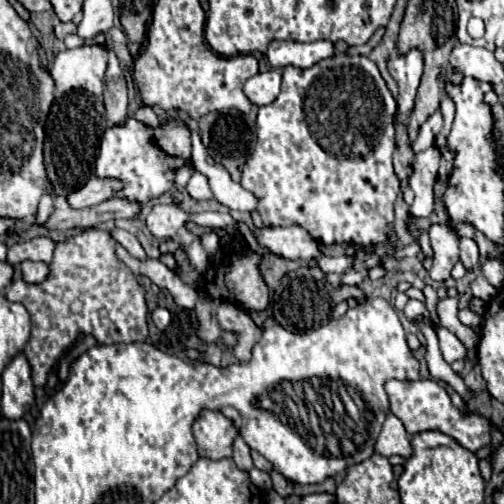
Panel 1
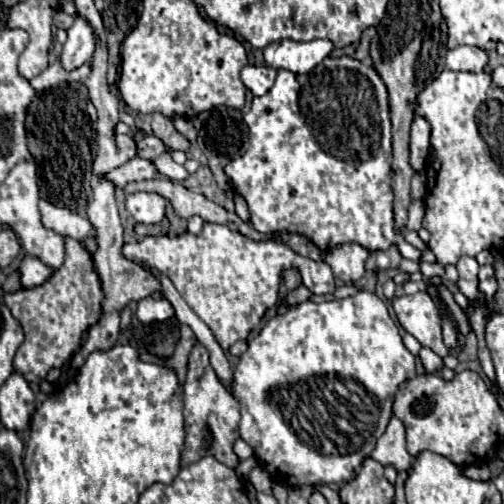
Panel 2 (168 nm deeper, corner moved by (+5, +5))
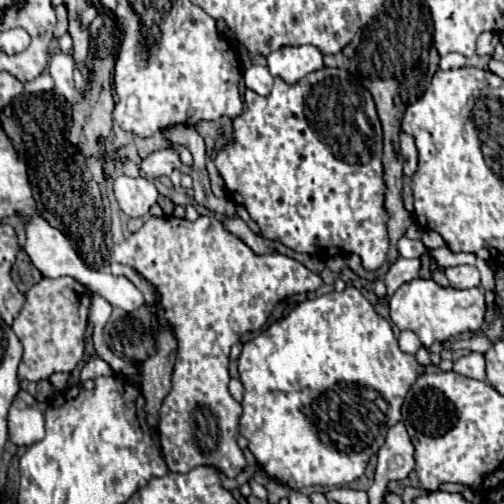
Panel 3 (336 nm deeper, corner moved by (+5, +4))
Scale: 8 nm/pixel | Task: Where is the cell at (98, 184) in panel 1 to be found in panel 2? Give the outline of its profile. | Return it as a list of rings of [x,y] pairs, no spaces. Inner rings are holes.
[[[133,157],[131,161],[127,161],[125,165],[113,169],[107,177],[117,185],[117,187],[125,187],[131,181],[143,181],[143,179],[153,179],[157,175],[157,167],[153,161],[141,159],[141,157]]]

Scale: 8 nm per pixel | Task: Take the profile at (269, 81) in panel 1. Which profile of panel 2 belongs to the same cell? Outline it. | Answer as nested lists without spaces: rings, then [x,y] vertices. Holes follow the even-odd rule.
[[[247,65],[241,71],[241,81],[253,95],[265,95],[275,83],[277,71],[267,65]]]

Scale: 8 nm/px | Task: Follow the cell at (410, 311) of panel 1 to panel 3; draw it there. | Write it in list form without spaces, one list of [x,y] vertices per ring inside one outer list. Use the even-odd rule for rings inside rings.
[[[415,278],[403,284],[391,298],[391,320],[399,330],[411,330],[419,336],[421,344],[429,348],[433,342],[447,342],[463,332],[475,332],[483,324],[485,316],[485,296],[479,288],[455,290],[441,288],[433,280]]]

